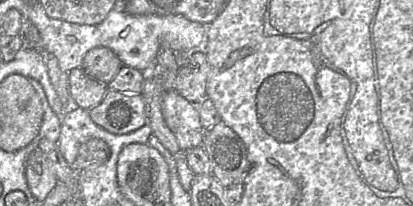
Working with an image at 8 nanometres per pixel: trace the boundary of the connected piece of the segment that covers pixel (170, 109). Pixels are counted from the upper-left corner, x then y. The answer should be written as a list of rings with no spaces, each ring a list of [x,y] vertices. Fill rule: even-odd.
[[[164,90],[161,109],[182,153],[203,145],[205,131],[199,119],[197,105],[186,100],[175,90]]]

